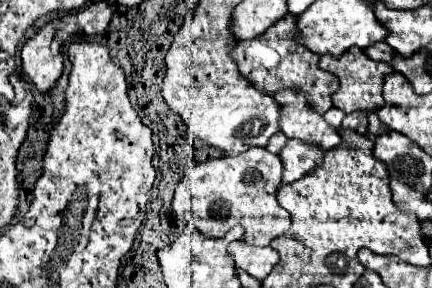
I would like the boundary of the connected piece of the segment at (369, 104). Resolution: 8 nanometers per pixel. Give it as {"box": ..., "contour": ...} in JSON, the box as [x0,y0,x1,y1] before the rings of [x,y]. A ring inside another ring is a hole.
{"box":[320,46,392,114],"contour":[[[354,46],[354,48],[346,50],[346,54],[342,54],[342,56],[324,54],[320,58],[320,68],[328,70],[340,78],[340,88],[332,96],[332,102],[342,112],[346,112],[346,114],[358,112],[358,110],[368,112],[368,110],[376,110],[378,106],[382,106],[382,82],[384,82],[384,76],[392,72],[392,68],[386,62],[370,60],[370,58],[366,58],[366,52],[362,48]]]}

